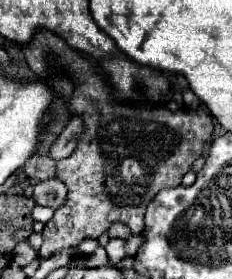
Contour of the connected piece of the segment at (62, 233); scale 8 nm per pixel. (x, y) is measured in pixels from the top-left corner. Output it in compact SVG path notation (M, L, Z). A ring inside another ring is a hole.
M36 31L36 35L32 37L32 41L28 45L20 47L28 67L40 75L46 77L46 67L44 67L44 55L54 55L58 57L58 65L76 81L76 89L72 99L68 101L68 105L76 111L76 113L86 113L84 117L84 125L86 131L80 137L80 143L76 147L76 151L58 161L58 169L56 169L56 177L60 181L64 181L64 185L68 187L68 195L66 201L54 211L52 219L44 225L44 243L40 247L40 255L42 259L62 251L62 249L70 249L70 247L78 247L84 239L98 239L102 233L108 231L108 227L114 221L122 221L126 223L134 235L138 235L140 231L144 231L144 213L148 203L156 197L158 191L166 189L166 187L176 187L182 181L182 175L190 171L194 159L198 155L202 155L204 143L208 141L208 137L212 137L212 119L210 119L210 135L208 135L208 113L204 109L180 109L178 113L172 113L170 109L166 109L164 105L152 105L152 107L144 107L144 105L136 105L136 103L126 103L120 99L112 97L112 89L108 87L106 77L100 73L100 67L96 61L90 61L92 57L88 53L82 53L72 49L60 35L52 33L52 31Z

